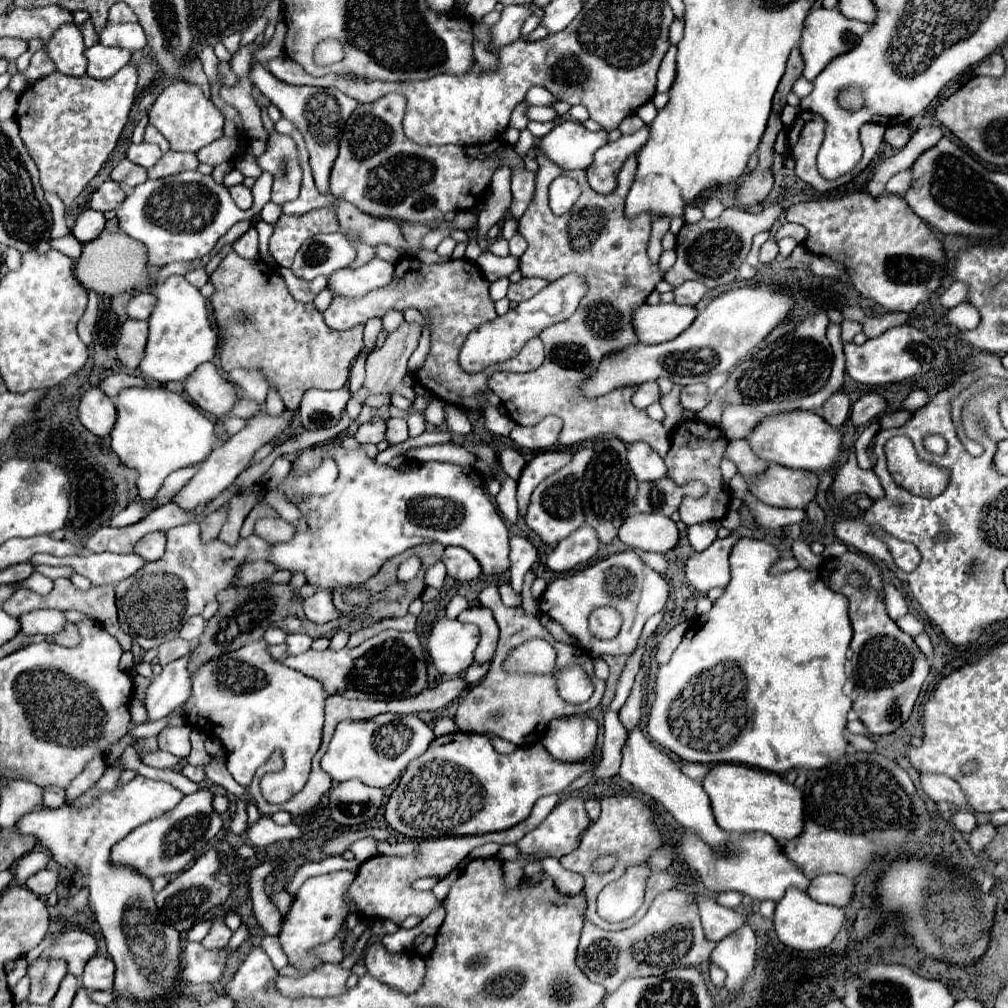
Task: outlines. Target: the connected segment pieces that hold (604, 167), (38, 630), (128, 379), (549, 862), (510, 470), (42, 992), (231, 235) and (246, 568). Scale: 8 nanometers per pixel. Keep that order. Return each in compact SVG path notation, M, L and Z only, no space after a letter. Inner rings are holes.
M643 126L641 130L633 134L623 134L619 140L603 146L601 152L595 154L593 164L587 168L591 188L597 194L611 194L617 186L617 174L623 162L629 156L635 156L647 144L647 140L649 140L649 126Z
M33 610L29 614L21 614L19 624L21 624L23 634L51 636L63 630L65 616L61 610Z
M119 372L119 374L113 374L109 378L105 378L101 382L101 390L107 394L107 396L117 396L121 390L125 388L131 388L131 386L149 386L145 378L141 376L131 376L131 374L125 374L125 372Z
M547 857L545 860L541 860L541 866L543 870L553 878L555 886L565 892L565 894L579 894L581 892L581 886L583 886L583 878L579 878L579 874L573 874L569 870L565 870L561 864L559 864L559 858Z
M497 446L497 452L499 452L499 462L501 462L503 472L509 478L517 480L521 470L523 470L523 466L525 466L523 454L519 450L515 450L515 448L501 448L501 446Z
M39 958L33 966L29 966L27 974L31 978L31 992L27 1000L33 1004L51 1004L67 970L65 962L45 962L45 958Z
M251 220L237 222L237 224L235 224L235 226L233 226L233 228L231 228L231 230L229 230L229 232L227 232L227 234L225 234L225 236L223 236L219 242L217 242L217 246L213 248L213 252L211 252L209 256L215 256L215 254L217 254L217 252L219 252L219 250L225 246L225 244L233 244L233 242L235 242L235 240L237 240L241 234L245 234L249 228L251 228Z
M263 560L257 562L247 562L243 566L237 568L237 576L233 576L233 586L243 586L243 588L251 588L253 584L265 580L269 574L275 572L275 566Z

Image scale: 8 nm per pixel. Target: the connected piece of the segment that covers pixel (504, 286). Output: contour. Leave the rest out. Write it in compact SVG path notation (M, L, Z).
M507 277L500 278L499 280L493 282L489 288L489 294L491 299L496 302L501 298L506 297L510 281Z

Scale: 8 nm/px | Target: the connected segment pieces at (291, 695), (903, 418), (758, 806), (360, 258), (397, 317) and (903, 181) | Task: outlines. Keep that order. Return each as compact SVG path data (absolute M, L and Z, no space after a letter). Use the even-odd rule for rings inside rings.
M259 640L259 642L253 642L249 646L243 646L241 650L235 650L231 654L223 654L221 658L201 666L201 670L197 670L191 676L193 694L191 694L189 702L185 706L181 706L181 712L169 722L169 726L171 724L177 726L177 722L189 722L193 726L207 730L215 738L221 738L223 746L227 750L227 768L229 768L231 776L243 788L247 788L251 784L255 770L259 766L263 766L275 750L281 750L284 767L281 772L269 774L267 778L263 778L261 790L263 790L265 798L269 798L269 802L287 802L306 784L311 771L311 758L315 756L315 752L321 746L323 708L325 708L327 694L325 694L321 682L317 682L315 678L303 676L301 672L289 670L287 666L281 666L279 662L275 662L269 656L265 646L267 644L263 640ZM251 718L267 718L267 722L253 722L251 724Z
M899 410L895 414L885 414L881 418L881 428L887 430L887 428L897 428L897 426L903 426L907 420L911 418L911 414L907 410Z
M717 764L711 766L703 780L703 788L711 798L717 824L729 834L767 832L781 842L793 840L803 832L803 790L785 782L775 772L743 764Z
M351 240L355 246L357 246L357 262L353 262L353 266L361 266L361 264L367 264L369 260L375 258L373 254L373 246L367 246L367 244L361 244L357 240Z
M390 310L385 314L382 318L383 329L391 333L393 332L402 322L403 322L403 314L397 310Z
M905 170L905 172L899 172L895 174L889 182L887 182L887 192L891 194L905 194L911 186L911 172Z

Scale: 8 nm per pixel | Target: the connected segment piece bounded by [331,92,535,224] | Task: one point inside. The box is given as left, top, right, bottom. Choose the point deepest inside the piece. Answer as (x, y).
(418, 184)

